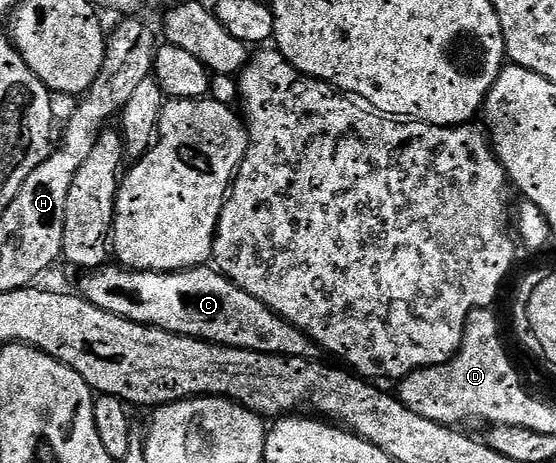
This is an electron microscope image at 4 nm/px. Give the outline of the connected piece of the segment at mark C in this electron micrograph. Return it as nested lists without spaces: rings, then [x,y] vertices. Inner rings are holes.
[[[105,265],[89,270],[78,287],[79,294],[90,300],[98,309],[114,313],[123,319],[141,323],[144,327],[157,327],[175,335],[189,335],[191,339],[204,339],[219,343],[221,347],[237,347],[267,355],[302,357],[312,361],[321,354],[322,348],[302,329],[274,313],[258,297],[246,293],[237,283],[221,275],[211,266],[191,267],[185,271],[129,271],[119,265]]]

